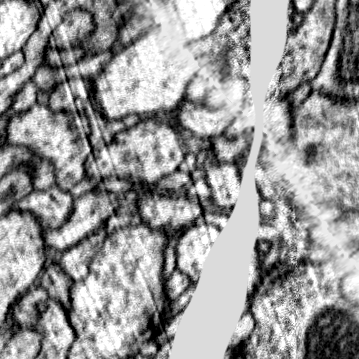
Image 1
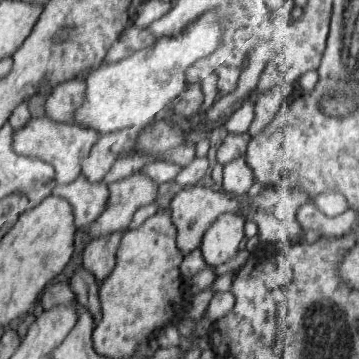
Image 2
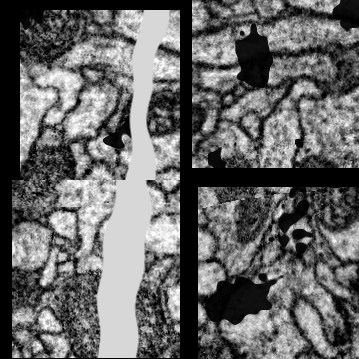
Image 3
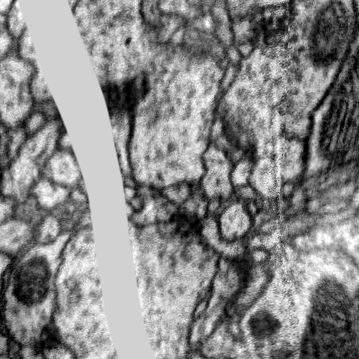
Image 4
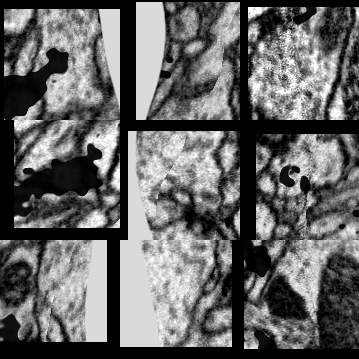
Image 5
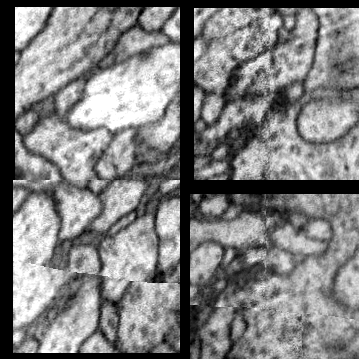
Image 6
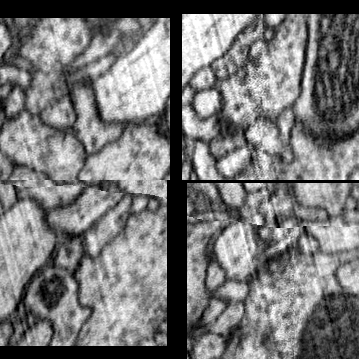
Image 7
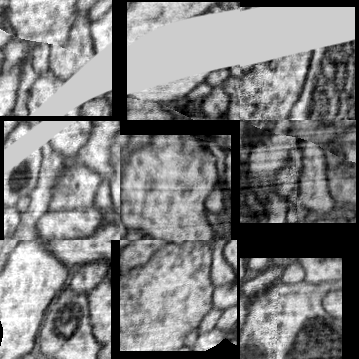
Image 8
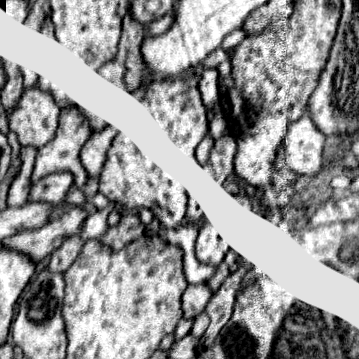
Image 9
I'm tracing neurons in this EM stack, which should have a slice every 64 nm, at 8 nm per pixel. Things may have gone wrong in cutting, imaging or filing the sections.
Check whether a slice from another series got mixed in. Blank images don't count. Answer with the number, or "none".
3

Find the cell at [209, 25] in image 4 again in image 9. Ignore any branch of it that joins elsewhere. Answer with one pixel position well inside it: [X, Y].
[154, 30]

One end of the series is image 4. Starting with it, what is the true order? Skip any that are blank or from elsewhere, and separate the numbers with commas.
4, 5, 9, 8, 7, 1, 2, 6

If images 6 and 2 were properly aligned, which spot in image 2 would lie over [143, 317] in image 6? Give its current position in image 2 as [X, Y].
[125, 312]

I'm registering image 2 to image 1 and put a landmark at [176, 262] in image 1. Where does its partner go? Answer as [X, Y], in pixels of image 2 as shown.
[204, 250]

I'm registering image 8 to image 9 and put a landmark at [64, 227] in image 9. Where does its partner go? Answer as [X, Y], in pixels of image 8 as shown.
[102, 238]

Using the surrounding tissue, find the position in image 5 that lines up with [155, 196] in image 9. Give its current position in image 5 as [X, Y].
[184, 181]

